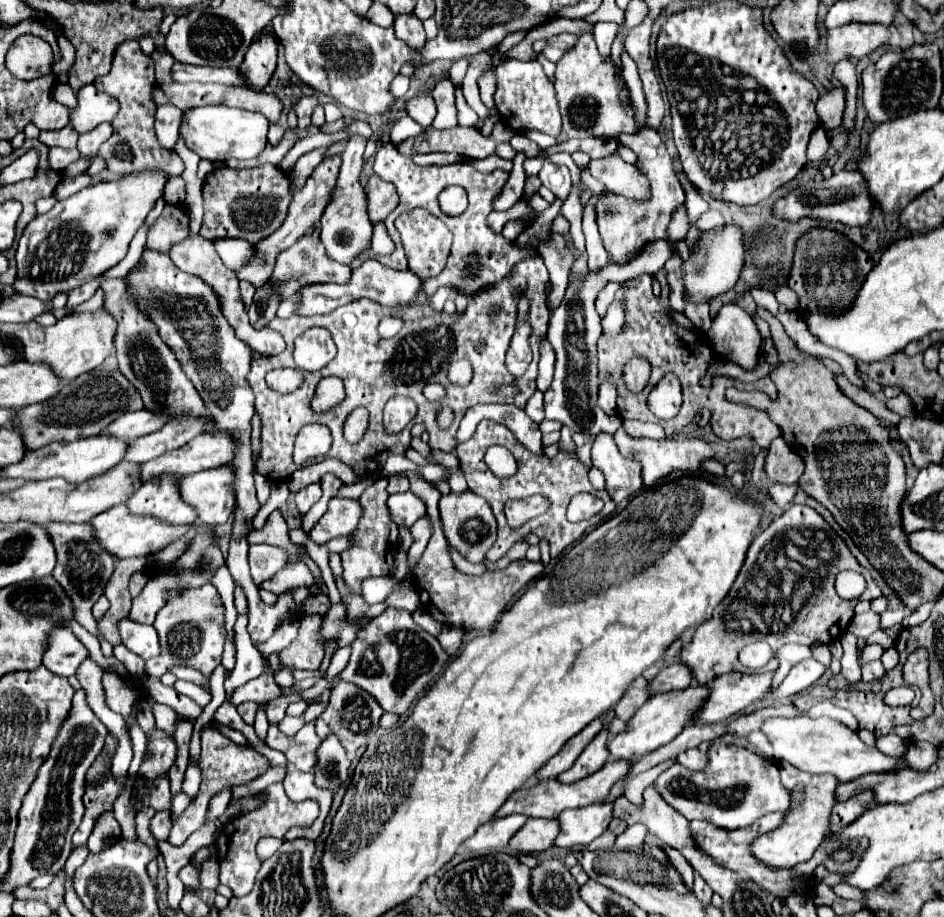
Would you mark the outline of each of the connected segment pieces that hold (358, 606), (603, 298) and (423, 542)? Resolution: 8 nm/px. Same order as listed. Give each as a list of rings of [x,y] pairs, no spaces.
[[[337,576],[337,578],[335,578],[335,584],[337,584],[337,588],[339,588],[339,592],[341,592],[343,600],[345,600],[345,606],[347,606],[347,620],[349,620],[349,622],[359,622],[361,618],[371,620],[371,618],[379,616],[379,614],[385,610],[385,604],[369,606],[359,594],[349,592],[347,586],[345,586],[345,582],[343,582],[343,576]]]
[[[613,284],[613,286],[605,288],[605,290],[603,290],[603,292],[597,296],[595,306],[597,306],[597,314],[599,314],[601,318],[607,314],[607,308],[609,308],[609,304],[613,302],[613,294],[617,292],[617,286],[619,286],[619,284]]]
[[[425,514],[423,518],[419,518],[417,524],[413,524],[409,530],[411,530],[411,536],[413,536],[413,544],[409,548],[409,568],[413,568],[417,564],[417,560],[419,560],[419,556],[423,554],[429,538],[431,538],[431,534],[433,534],[429,516]]]

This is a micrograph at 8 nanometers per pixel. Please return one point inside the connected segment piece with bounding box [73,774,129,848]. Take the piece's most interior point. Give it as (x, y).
(98, 798)

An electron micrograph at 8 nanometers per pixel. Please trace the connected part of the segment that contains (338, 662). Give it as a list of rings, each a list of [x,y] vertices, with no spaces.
[[[349,646],[339,648],[339,650],[333,654],[331,664],[329,664],[327,672],[325,672],[325,680],[327,680],[327,682],[333,682],[333,680],[343,672],[343,668],[345,668],[347,662],[349,662],[349,654],[351,654],[351,648],[349,648]]]

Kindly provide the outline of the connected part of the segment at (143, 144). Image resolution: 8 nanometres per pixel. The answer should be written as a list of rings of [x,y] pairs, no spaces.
[[[129,40],[117,46],[113,54],[111,72],[99,76],[93,84],[99,92],[107,92],[119,100],[121,110],[113,120],[113,136],[101,146],[101,156],[107,160],[107,170],[115,174],[131,174],[139,170],[161,170],[169,176],[183,174],[183,160],[165,148],[159,146],[155,128],[153,128],[153,60],[141,52],[137,40]]]

